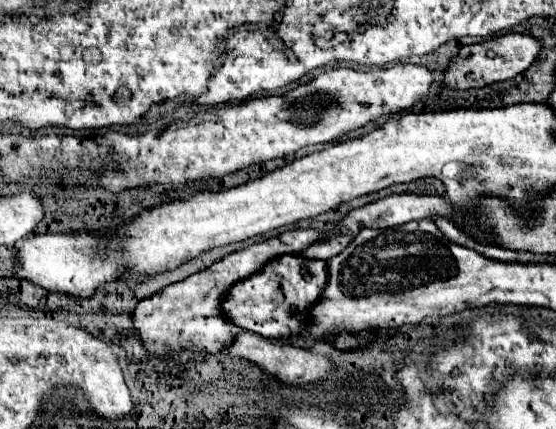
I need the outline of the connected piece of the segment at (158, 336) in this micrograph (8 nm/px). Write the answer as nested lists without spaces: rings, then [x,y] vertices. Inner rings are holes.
[[[298,229],[298,231],[286,231],[278,237],[272,237],[262,243],[254,243],[246,249],[234,251],[226,255],[224,259],[212,263],[208,269],[202,269],[194,275],[190,275],[184,281],[172,283],[164,287],[160,293],[140,301],[134,309],[134,331],[140,335],[144,341],[146,349],[156,355],[164,355],[166,349],[206,349],[210,353],[222,351],[234,343],[234,333],[232,333],[232,321],[226,317],[222,309],[222,301],[228,293],[228,289],[238,283],[248,279],[250,275],[258,273],[264,265],[268,265],[272,259],[282,257],[282,255],[298,255],[306,251],[310,245],[326,241],[328,233],[318,231],[318,229]]]

